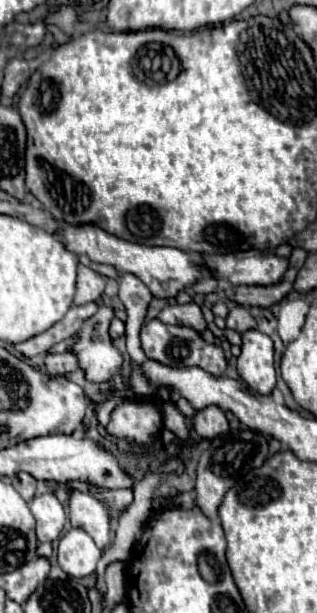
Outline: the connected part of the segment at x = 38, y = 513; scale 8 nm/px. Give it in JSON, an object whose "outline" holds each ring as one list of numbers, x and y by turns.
{"outline":[[47,492,47,494,35,496,29,502,29,510,37,520,37,540,53,542,61,534,67,520,67,514,61,502,51,492]]}

